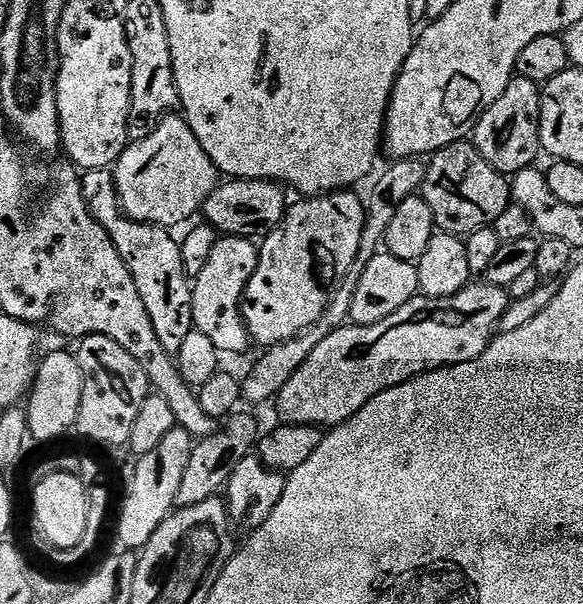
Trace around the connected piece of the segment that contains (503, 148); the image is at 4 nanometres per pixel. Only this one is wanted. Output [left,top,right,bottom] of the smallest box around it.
[474,76,542,176]

